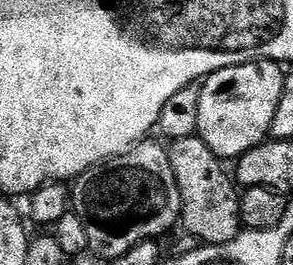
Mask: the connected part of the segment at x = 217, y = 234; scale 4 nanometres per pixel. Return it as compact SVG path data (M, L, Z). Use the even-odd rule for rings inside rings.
M197 136L183 138L172 142L167 147L170 156L170 168L174 168L174 180L178 180L180 193L180 222L187 233L193 234L205 246L224 246L242 229L240 225L240 196L241 191L234 181L233 175L224 171L225 163L216 157L216 153Z

